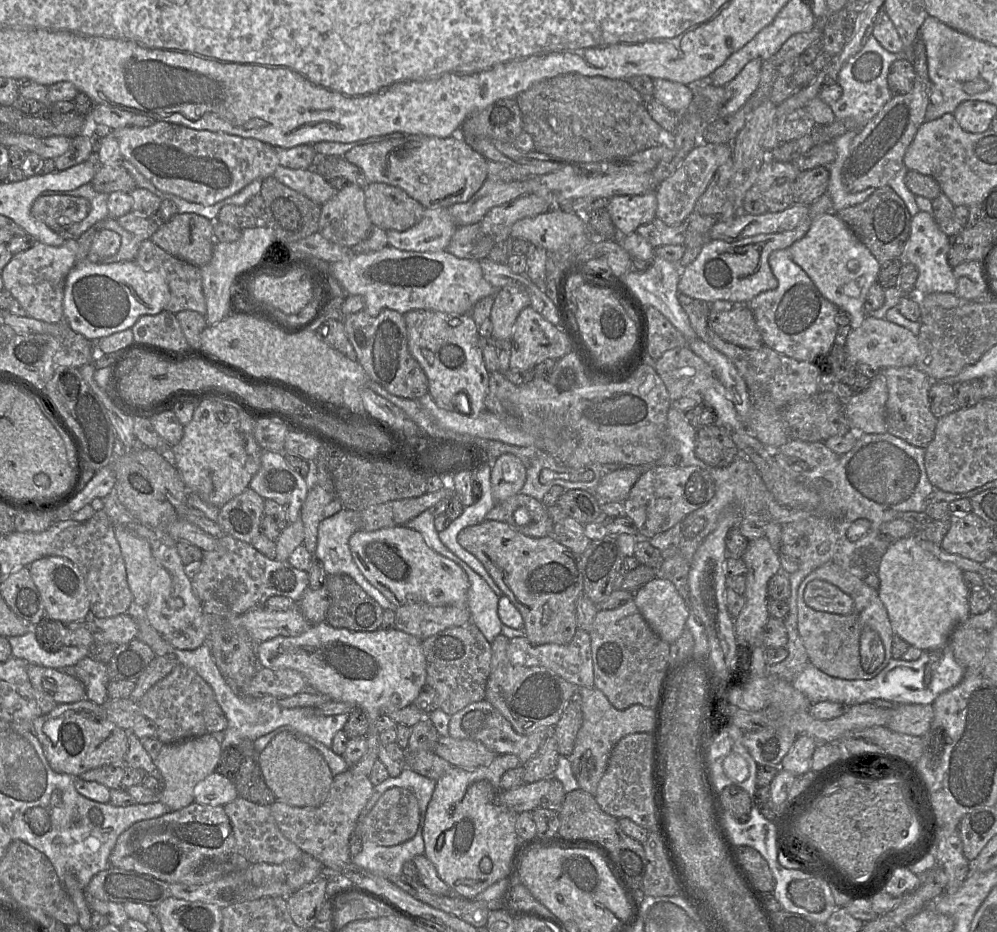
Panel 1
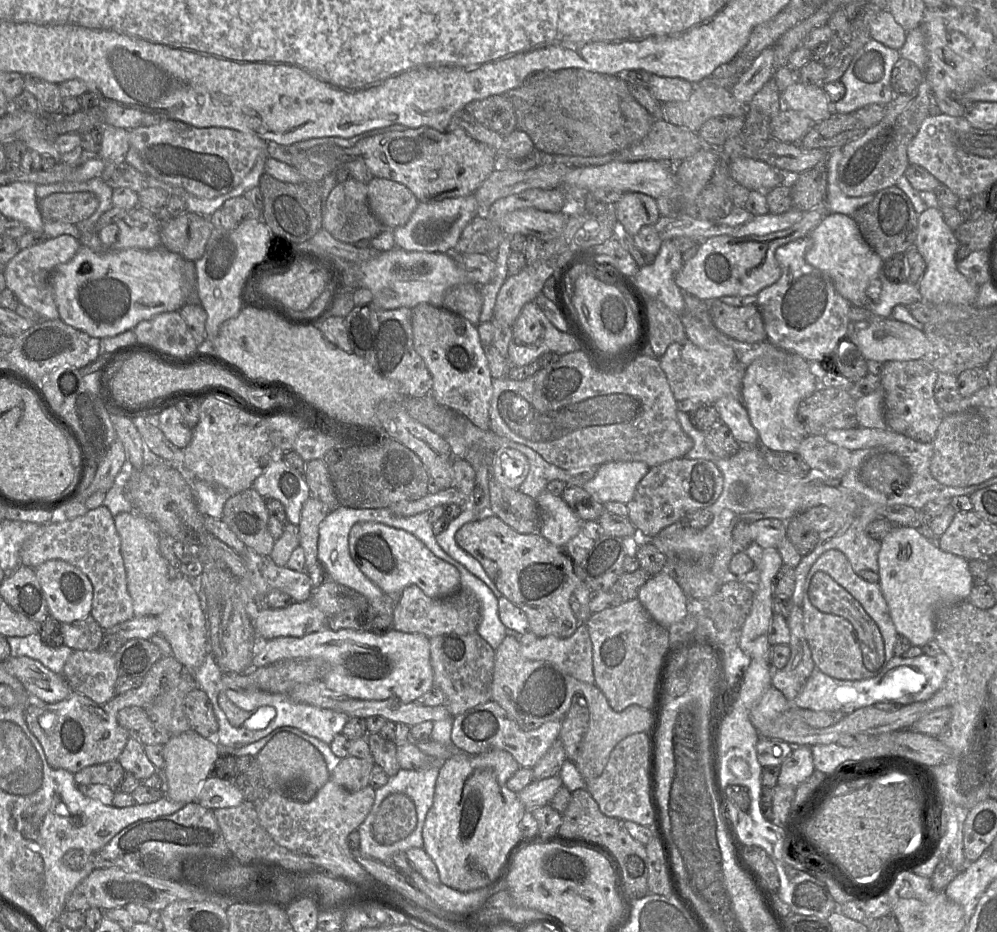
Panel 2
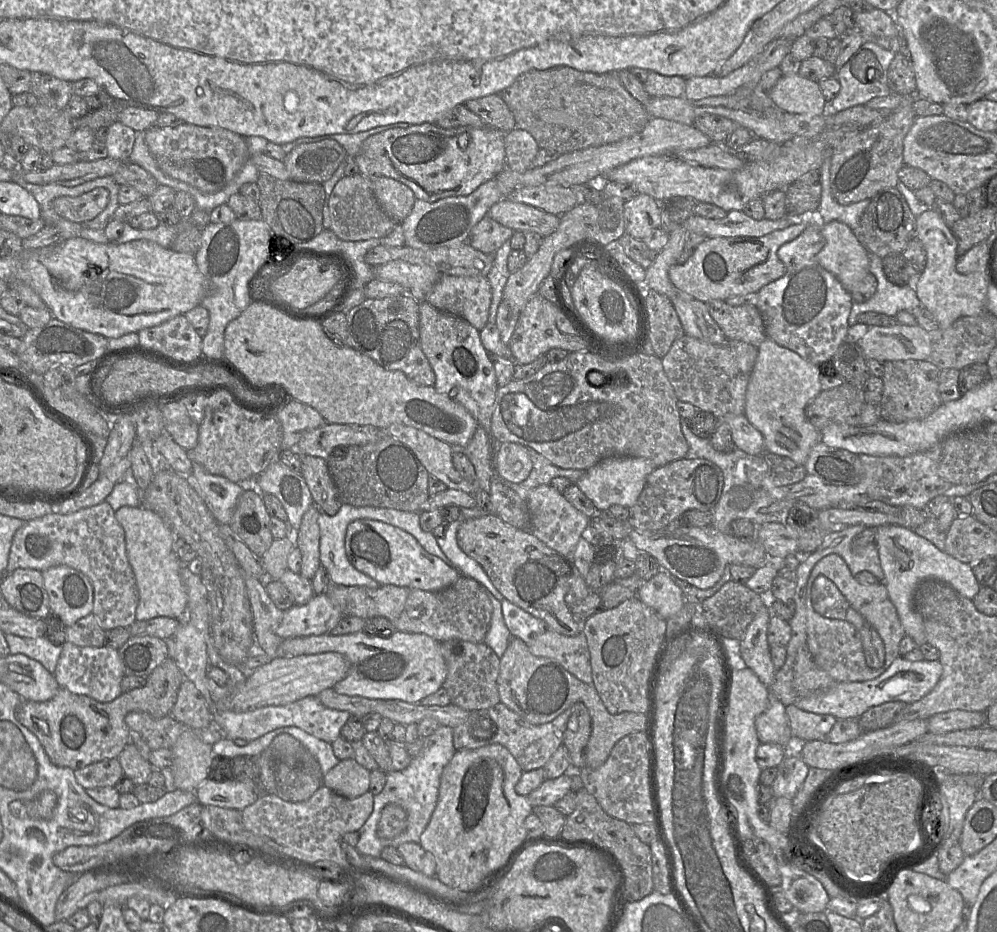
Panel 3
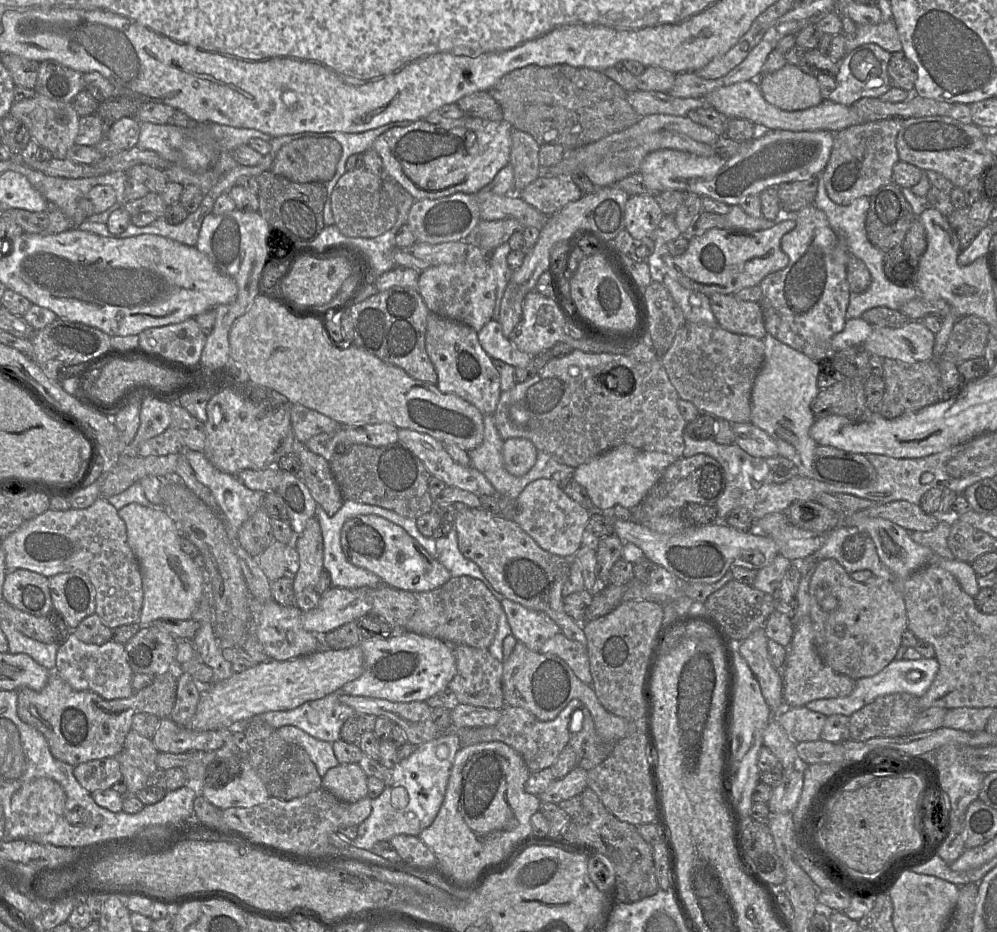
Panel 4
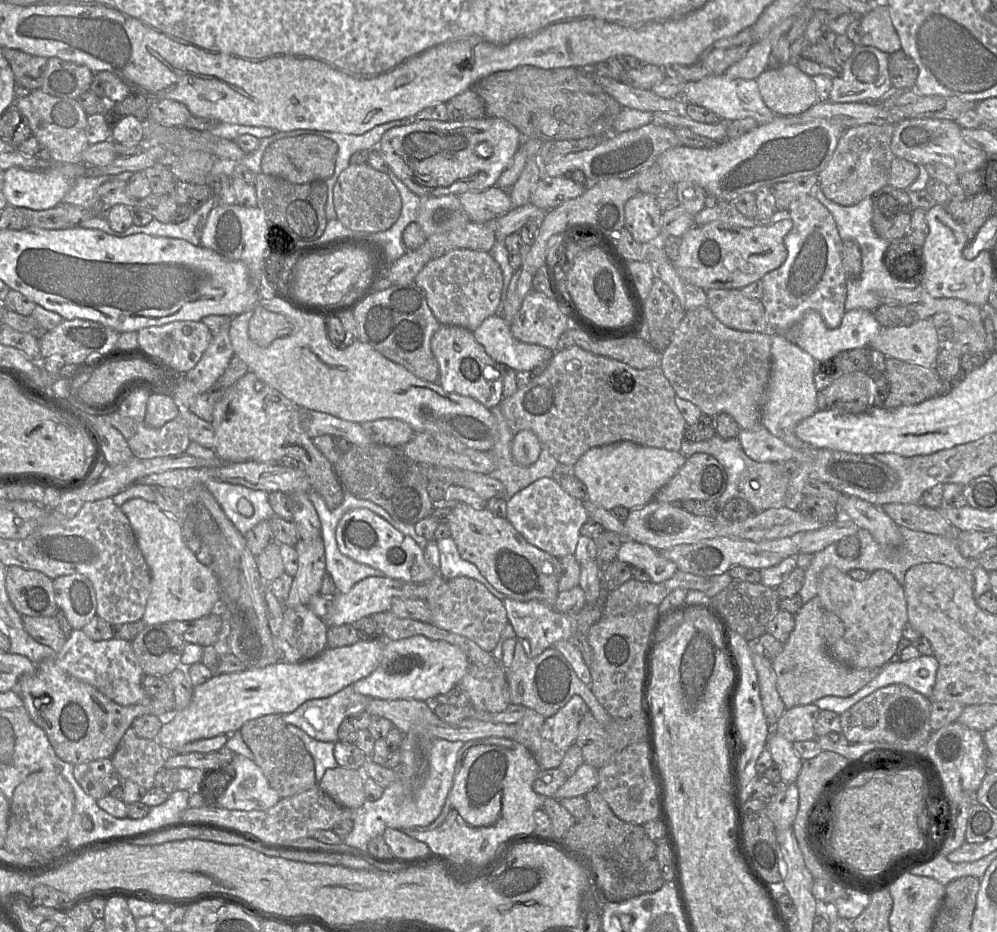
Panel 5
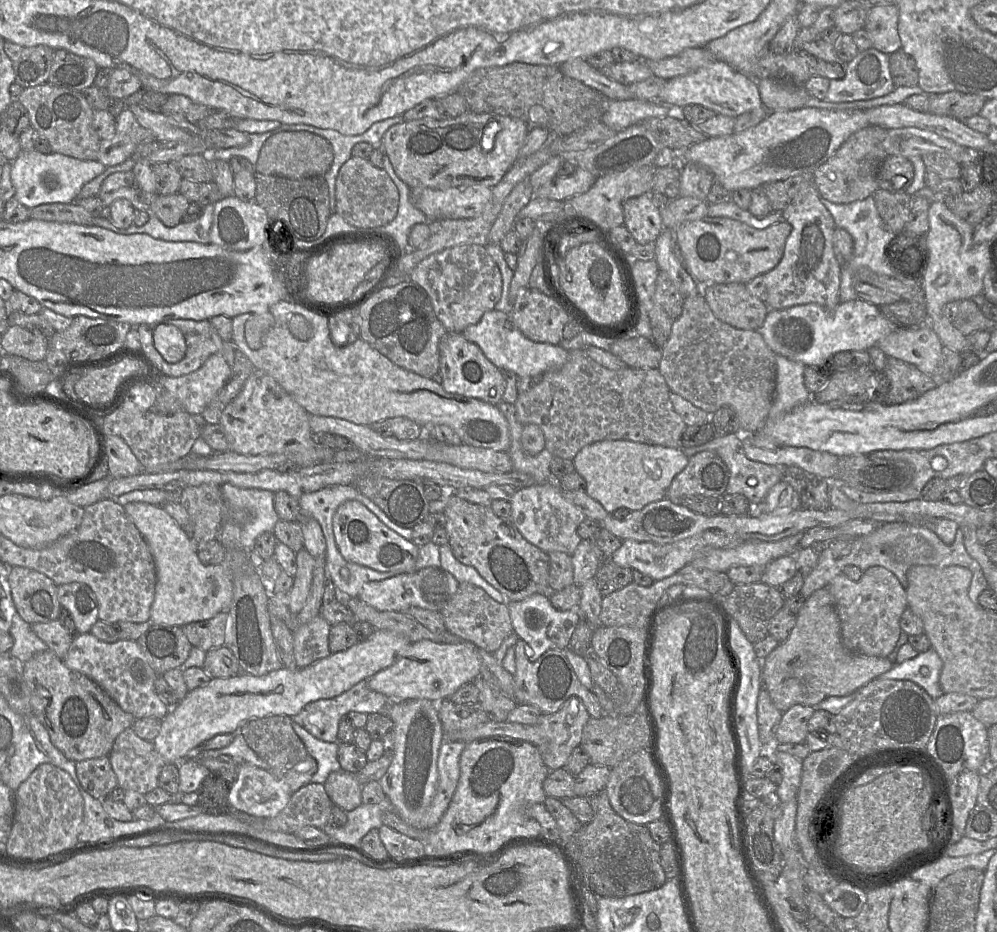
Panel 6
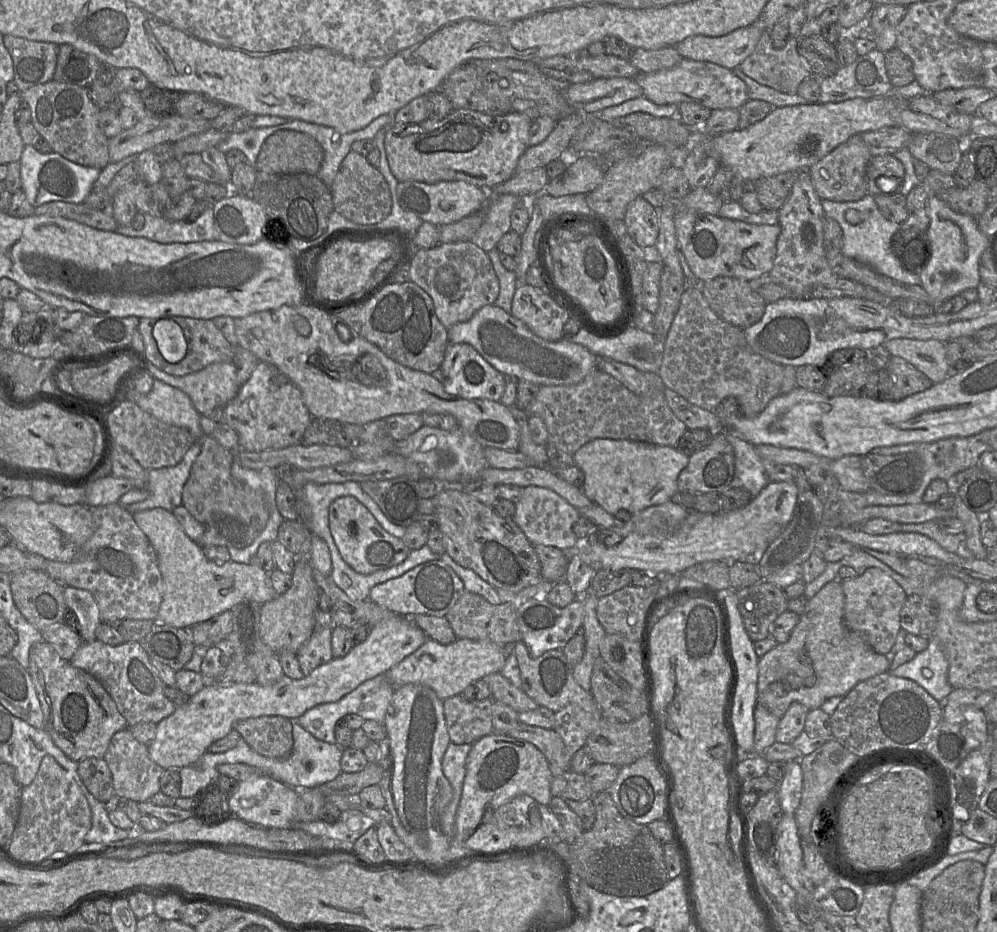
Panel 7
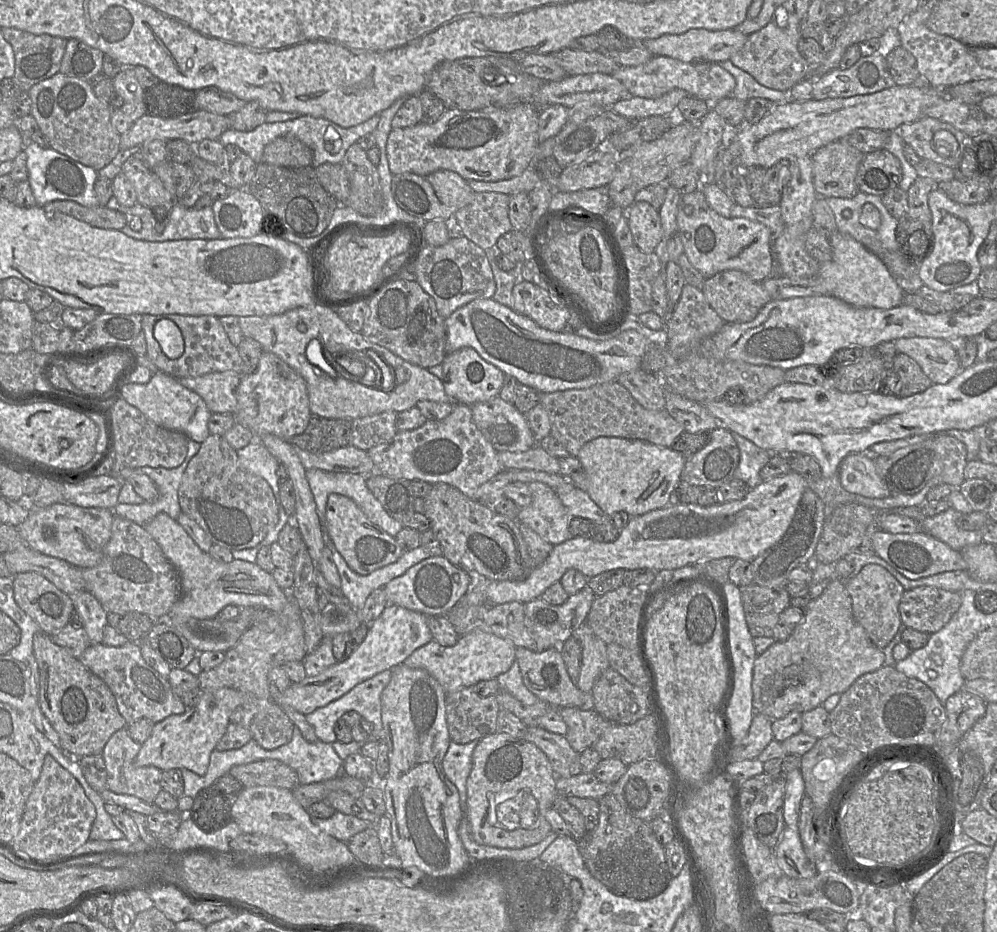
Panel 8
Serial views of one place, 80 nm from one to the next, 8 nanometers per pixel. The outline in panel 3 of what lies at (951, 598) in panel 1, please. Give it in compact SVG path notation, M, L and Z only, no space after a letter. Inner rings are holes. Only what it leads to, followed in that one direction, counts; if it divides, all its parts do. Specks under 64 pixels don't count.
M890 524L878 526L876 527L875 543L878 546L880 563L885 575L884 580L881 582L883 582L887 588L889 598L897 610L905 634L915 641L917 647L926 643L923 617L916 609L914 603L915 592L922 582L936 580L946 583L960 595L971 600L973 600L981 588L981 584L977 581L971 565L957 560L945 551L939 550L933 543L917 535L913 529Z

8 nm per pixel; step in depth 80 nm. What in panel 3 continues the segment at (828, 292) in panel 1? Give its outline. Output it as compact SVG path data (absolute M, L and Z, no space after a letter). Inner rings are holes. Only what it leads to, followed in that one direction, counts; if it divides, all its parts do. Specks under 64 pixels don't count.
M843 222L821 225L824 246L817 255L819 264L833 274L843 288L851 293L869 271L869 253L853 230Z

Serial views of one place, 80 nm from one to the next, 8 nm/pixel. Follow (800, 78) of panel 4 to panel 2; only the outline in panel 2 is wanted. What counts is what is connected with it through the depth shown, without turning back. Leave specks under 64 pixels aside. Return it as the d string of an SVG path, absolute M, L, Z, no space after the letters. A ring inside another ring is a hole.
M798 81L780 93L782 105L797 111L814 123L832 115L832 103L821 85L805 84Z

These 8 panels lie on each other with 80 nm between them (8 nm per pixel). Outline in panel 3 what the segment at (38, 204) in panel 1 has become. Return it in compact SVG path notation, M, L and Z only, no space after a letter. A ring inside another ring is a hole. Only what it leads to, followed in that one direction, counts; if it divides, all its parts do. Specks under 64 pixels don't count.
M97 187L76 197L58 197L53 201L53 207L61 217L72 222L83 223L92 220L100 214L108 202L108 190Z

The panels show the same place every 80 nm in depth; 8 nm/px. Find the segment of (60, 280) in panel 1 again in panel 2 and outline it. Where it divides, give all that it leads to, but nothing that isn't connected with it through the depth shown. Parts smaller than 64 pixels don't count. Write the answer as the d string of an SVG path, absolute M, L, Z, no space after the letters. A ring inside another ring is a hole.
M70 235L48 238L44 242L20 250L4 267L6 287L19 299L20 303L33 309L43 320L60 318L56 305L51 276L55 269L70 261L81 247L80 241Z

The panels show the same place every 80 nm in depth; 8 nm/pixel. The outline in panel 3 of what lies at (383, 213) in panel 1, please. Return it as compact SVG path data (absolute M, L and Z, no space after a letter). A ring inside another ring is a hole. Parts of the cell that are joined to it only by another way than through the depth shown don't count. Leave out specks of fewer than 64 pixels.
M381 176L373 182L375 196L382 209L397 223L402 223L411 213L416 197L405 184Z

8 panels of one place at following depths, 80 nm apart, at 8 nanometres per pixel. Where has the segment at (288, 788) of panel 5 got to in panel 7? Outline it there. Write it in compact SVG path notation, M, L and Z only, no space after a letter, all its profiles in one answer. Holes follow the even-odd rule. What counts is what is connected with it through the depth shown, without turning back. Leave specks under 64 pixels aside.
M261 716L238 721L234 725L255 752L269 758L286 759L294 740L291 719L283 716Z

